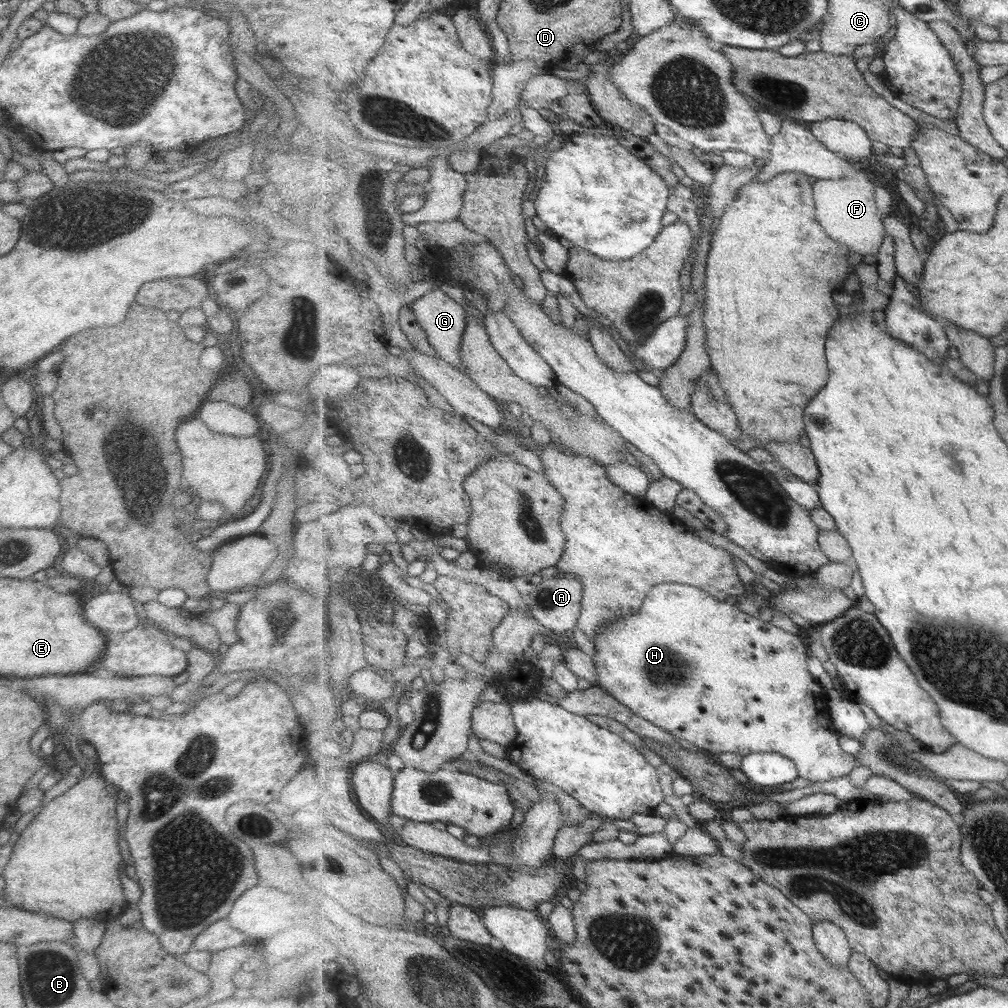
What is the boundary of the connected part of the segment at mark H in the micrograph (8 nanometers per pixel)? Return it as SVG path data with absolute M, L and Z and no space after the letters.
M661 584L661 586L657 586L655 592L649 594L649 600L645 600L643 608L637 614L625 616L621 620L611 621L600 626L600 630L594 636L594 650L596 653L592 660L596 680L603 690L606 690L621 704L625 704L639 717L668 730L698 751L715 756L728 752L743 756L758 752L780 752L796 762L799 777L812 782L837 780L841 776L847 776L859 765L858 758L845 752L841 746L840 736L834 727L828 705L828 693L823 689L820 681L813 678L809 672L809 666L807 666L809 646L805 646L799 636L777 628L777 626L758 619L756 616L751 616L740 608L729 604L726 600L717 600L716 597L701 590L700 587L687 586L687 584Z

